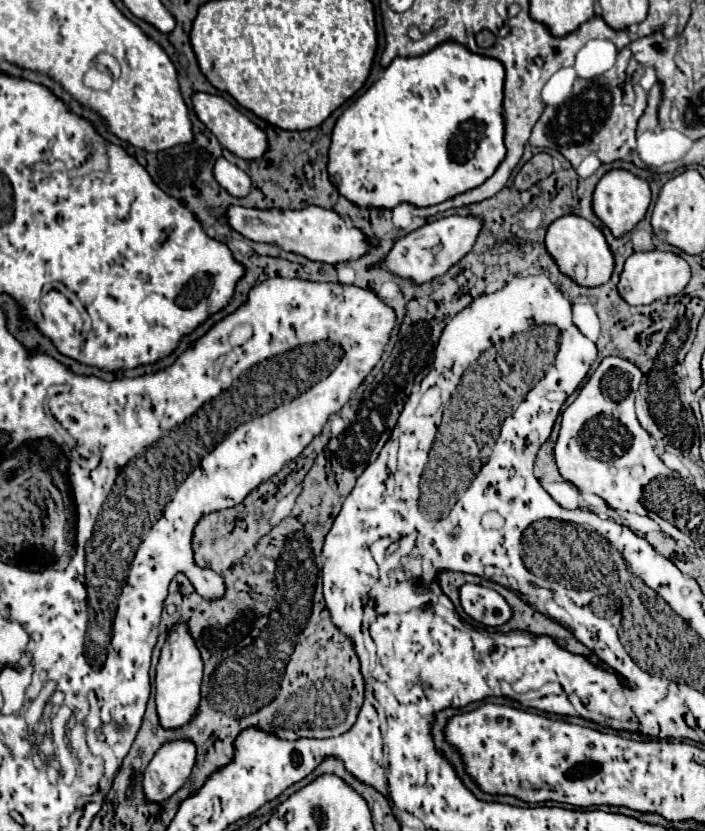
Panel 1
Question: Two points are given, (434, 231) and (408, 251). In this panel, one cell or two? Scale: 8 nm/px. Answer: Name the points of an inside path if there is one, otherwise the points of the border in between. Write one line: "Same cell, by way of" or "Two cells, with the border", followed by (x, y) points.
Same cell, by way of (421, 241)

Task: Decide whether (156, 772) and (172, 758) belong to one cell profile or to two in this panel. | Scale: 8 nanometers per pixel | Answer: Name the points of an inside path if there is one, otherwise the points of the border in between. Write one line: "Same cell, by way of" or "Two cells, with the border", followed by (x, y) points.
Same cell, by way of (165, 765)

